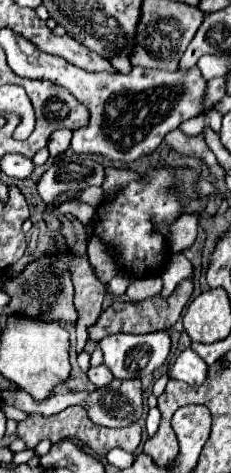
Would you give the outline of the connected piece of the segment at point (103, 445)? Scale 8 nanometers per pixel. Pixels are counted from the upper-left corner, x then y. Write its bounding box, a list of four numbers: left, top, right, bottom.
[17,407,141,455]

